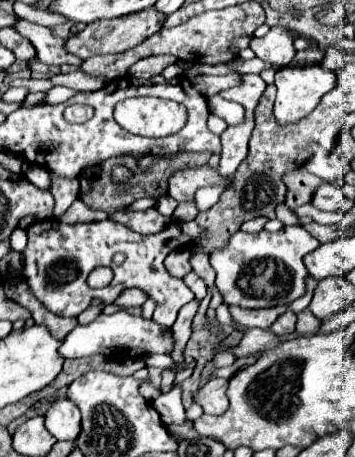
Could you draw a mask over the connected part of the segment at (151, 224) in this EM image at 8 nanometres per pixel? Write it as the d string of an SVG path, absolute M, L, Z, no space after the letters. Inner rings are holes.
M154 207L148 209L148 211L136 211L136 213L130 213L130 211L126 211L126 209L120 209L120 211L112 213L110 219L120 221L120 223L124 223L126 227L130 227L132 231L142 233L142 235L158 233L158 231L162 231L164 227L168 227L168 223L172 223L172 217L160 215Z

